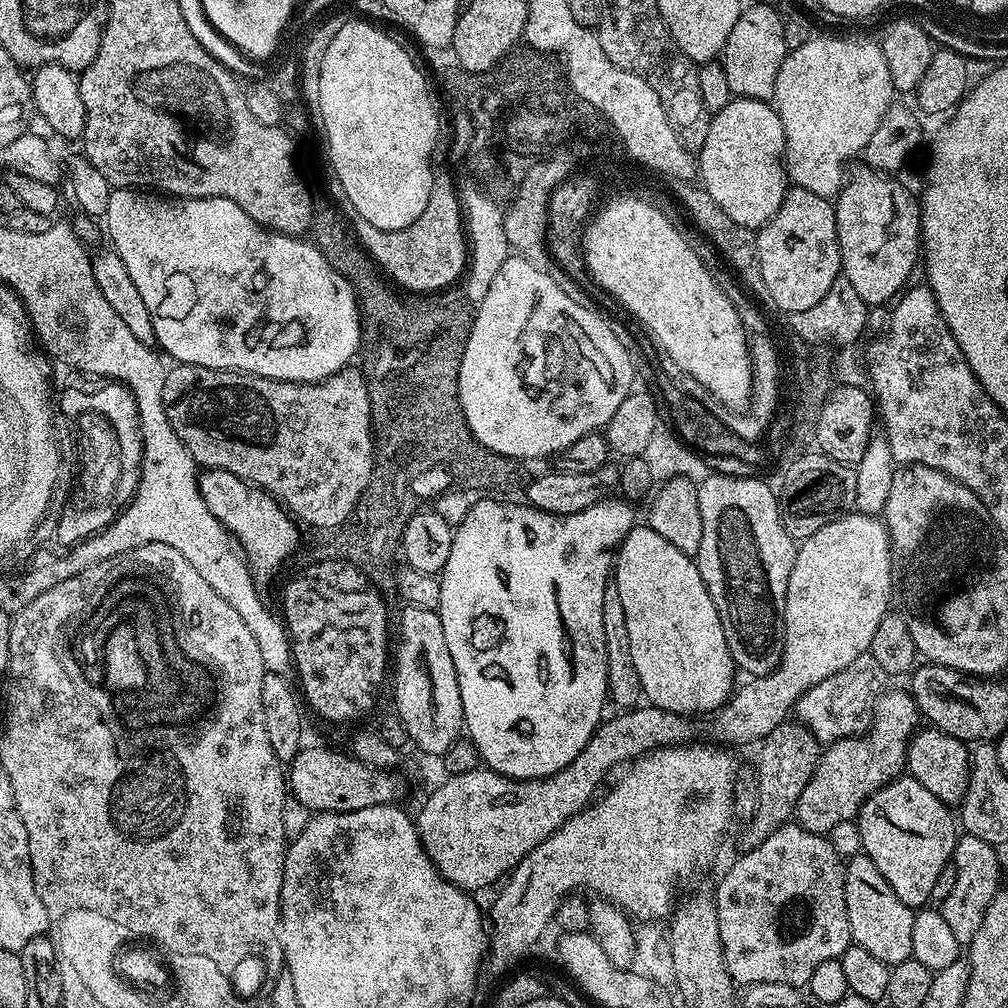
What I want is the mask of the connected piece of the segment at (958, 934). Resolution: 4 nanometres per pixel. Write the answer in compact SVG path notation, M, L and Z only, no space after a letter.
M964 834L956 841L954 890L950 890L950 895L939 901L938 911L942 914L942 918L946 918L950 931L962 946L968 945L974 934L978 934L978 926L982 926L986 906L990 906L992 899L1001 891L1000 860L996 857L996 852L994 845L990 842L982 842L982 838Z

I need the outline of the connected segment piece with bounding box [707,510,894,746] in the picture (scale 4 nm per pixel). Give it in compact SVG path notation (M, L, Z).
M853 511L851 514L839 516L834 522L830 522L826 526L822 526L822 530L818 530L814 534L810 534L796 549L796 557L794 558L794 566L790 570L790 578L786 586L786 606L784 607L784 645L782 646L782 658L779 666L776 667L770 674L765 676L751 677L747 682L741 683L739 687L729 696L727 704L719 709L711 717L712 720L708 724L707 736L711 741L714 741L720 746L733 746L732 744L752 744L764 739L770 735L779 724L785 723L789 719L790 713L795 709L799 702L800 696L806 694L811 687L817 686L818 682L825 681L832 674L836 674L840 670L844 670L860 654L869 651L874 638L874 630L878 630L878 622L882 622L882 618L889 615L891 605L894 600L894 565L892 563L892 539L888 536L888 527L884 525L883 519L877 518L875 515L864 515L863 512Z

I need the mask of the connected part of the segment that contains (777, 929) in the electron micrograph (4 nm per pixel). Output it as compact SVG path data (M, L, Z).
M789 822L783 824L770 838L766 838L757 848L747 849L728 869L720 880L720 885L714 891L716 913L718 914L718 934L722 938L722 954L724 955L724 969L730 974L730 978L737 985L757 984L758 982L784 982L797 986L807 985L810 974L814 974L817 966L822 962L839 960L840 955L848 949L852 943L850 934L850 922L846 918L846 898L844 897L844 866L845 861L830 846L827 835L819 836L810 830L806 830L801 824Z

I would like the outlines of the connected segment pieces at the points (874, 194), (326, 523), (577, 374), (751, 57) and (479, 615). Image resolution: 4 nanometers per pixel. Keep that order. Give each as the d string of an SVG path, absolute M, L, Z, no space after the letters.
M860 166L860 168L853 167L851 171L847 173L844 184L840 187L839 192L834 197L834 207L836 210L836 229L838 230L838 246L840 247L840 267L842 269L842 276L848 279L851 285L854 286L856 293L859 295L862 302L867 306L874 306L874 304L884 304L895 301L897 297L905 291L908 279L912 276L912 271L916 268L916 260L921 259L922 256L922 241L920 238L920 205L917 197L911 196L896 178L889 178L885 173L876 171L875 169L867 166Z
M176 364L169 367L164 374L162 406L166 410L166 418L170 422L170 426L174 426L174 434L178 434L178 438L182 438L186 450L196 459L196 463L201 469L217 468L242 478L247 484L253 484L255 488L260 488L263 492L275 496L297 521L303 522L305 520L312 528L332 528L331 530L336 530L349 523L352 511L356 509L357 502L362 498L362 494L372 478L374 463L372 411L370 410L370 398L368 397L368 381L364 379L364 373L360 371L359 367L349 366L341 372L336 372L330 378L319 380L316 384L299 384L298 382L251 376L248 372L207 368L197 364Z
M513 255L502 262L501 269L498 270L498 274L494 275L494 280L490 284L489 293L478 303L472 317L470 338L466 342L466 354L462 354L458 390L460 391L460 405L468 428L473 438L483 448L489 448L492 452L525 462L540 460L543 456L555 457L567 450L574 442L578 442L578 438L588 436L591 432L600 432L610 422L610 418L614 418L614 410L618 410L618 406L622 406L624 399L634 390L634 384L632 384L634 371L630 354L625 350L623 342L614 336L611 323L607 319L604 321L598 313L591 312L586 305L579 304L564 288L566 287L563 283L550 278L549 274L536 271L522 258Z
M752 4L749 8L747 5L741 11L738 22L734 22L734 30L730 30L730 38L726 38L726 46L722 53L726 82L730 86L733 97L745 96L746 98L767 101L771 101L775 97L776 75L785 56L789 53L783 37L784 19L783 15L776 13L768 4Z
M483 498L477 499L466 518L454 528L452 533L452 541L450 542L450 558L446 558L446 566L438 574L440 582L440 621L442 622L442 634L446 634L446 646L450 646L450 658L454 658L454 670L458 674L458 690L462 694L462 710L464 711L464 727L466 729L467 739L478 750L481 761L489 769L500 775L508 776L510 779L534 779L541 780L544 776L552 776L555 772L561 772L566 766L570 766L574 762L574 758L578 758L578 754L590 742L590 738L594 734L594 730L602 723L602 717L605 715L604 704L609 703L608 699L608 671L606 670L606 633L602 631L602 598L605 594L605 588L610 583L610 573L614 568L614 557L618 551L618 546L626 538L626 534L634 526L632 520L633 505L623 498L605 498L592 504L586 510L582 510L578 514L570 514L569 516L555 516L549 512L543 512L532 507L527 502L509 502L504 498Z

